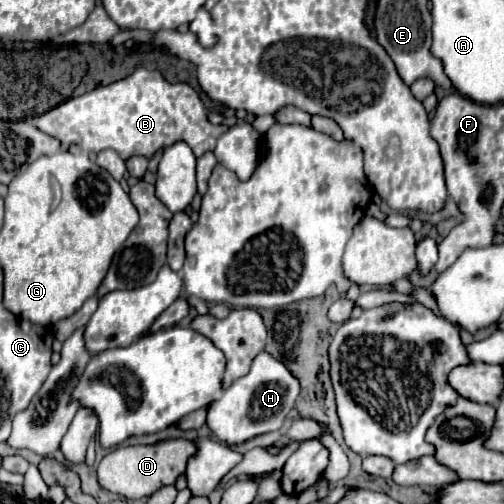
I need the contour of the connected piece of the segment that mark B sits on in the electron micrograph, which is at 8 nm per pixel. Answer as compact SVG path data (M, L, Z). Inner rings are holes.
M138 68L134 74L130 74L124 80L118 80L108 86L100 86L92 92L86 92L78 98L70 98L70 100L58 104L56 108L38 116L36 128L58 138L64 146L78 144L86 152L100 152L100 150L112 148L124 160L130 156L136 156L136 154L144 154L146 158L150 158L154 152L174 144L176 140L184 140L194 150L196 156L202 156L206 150L214 150L216 140L228 130L226 126L212 126L206 120L206 108L204 108L202 100L188 84L184 84L184 82L170 84L160 72L156 72L156 70L150 72L146 68Z

